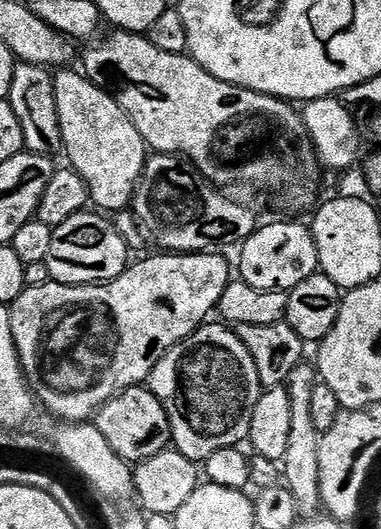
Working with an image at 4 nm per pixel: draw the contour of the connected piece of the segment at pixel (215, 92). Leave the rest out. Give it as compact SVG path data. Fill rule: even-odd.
M119 30L112 34L85 54L83 71L89 77L101 81L112 79L116 83L115 91L122 110L130 122L134 122L138 134L142 134L145 145L153 153L188 155L187 159L194 165L195 171L202 173L216 186L257 184L260 188L277 192L281 202L288 208L304 208L311 202L320 184L322 165L316 158L316 147L304 129L303 115L297 109L295 112L292 109L295 107L289 101L222 82L192 59L191 55L166 54L166 50L158 50L158 46L151 44L147 35Z

